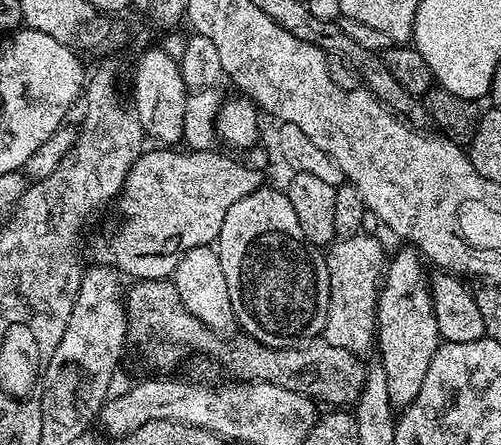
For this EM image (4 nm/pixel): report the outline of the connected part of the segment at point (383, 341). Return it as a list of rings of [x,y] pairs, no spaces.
[[[403,246],[386,265],[377,300],[377,350],[385,368],[387,392],[394,407],[403,408],[418,396],[427,376],[427,369],[441,343],[435,320],[433,299],[428,277],[423,272],[424,261],[411,246]]]

